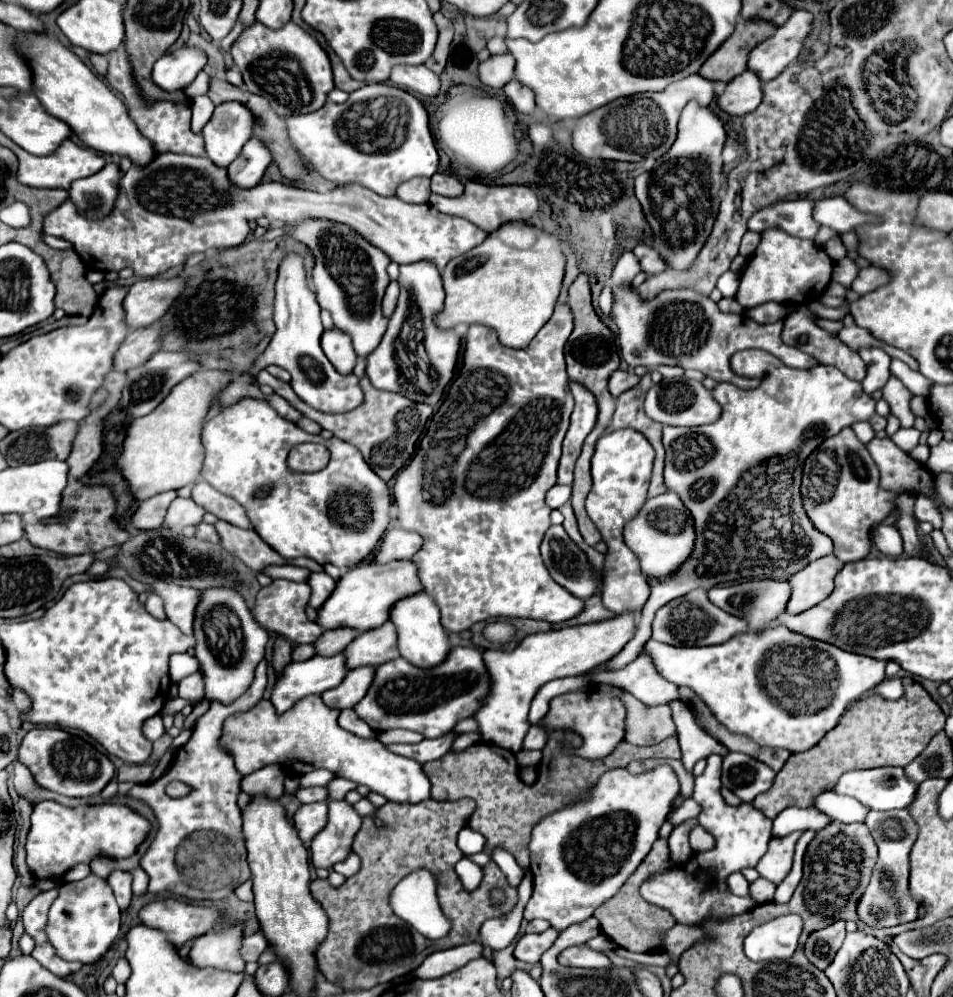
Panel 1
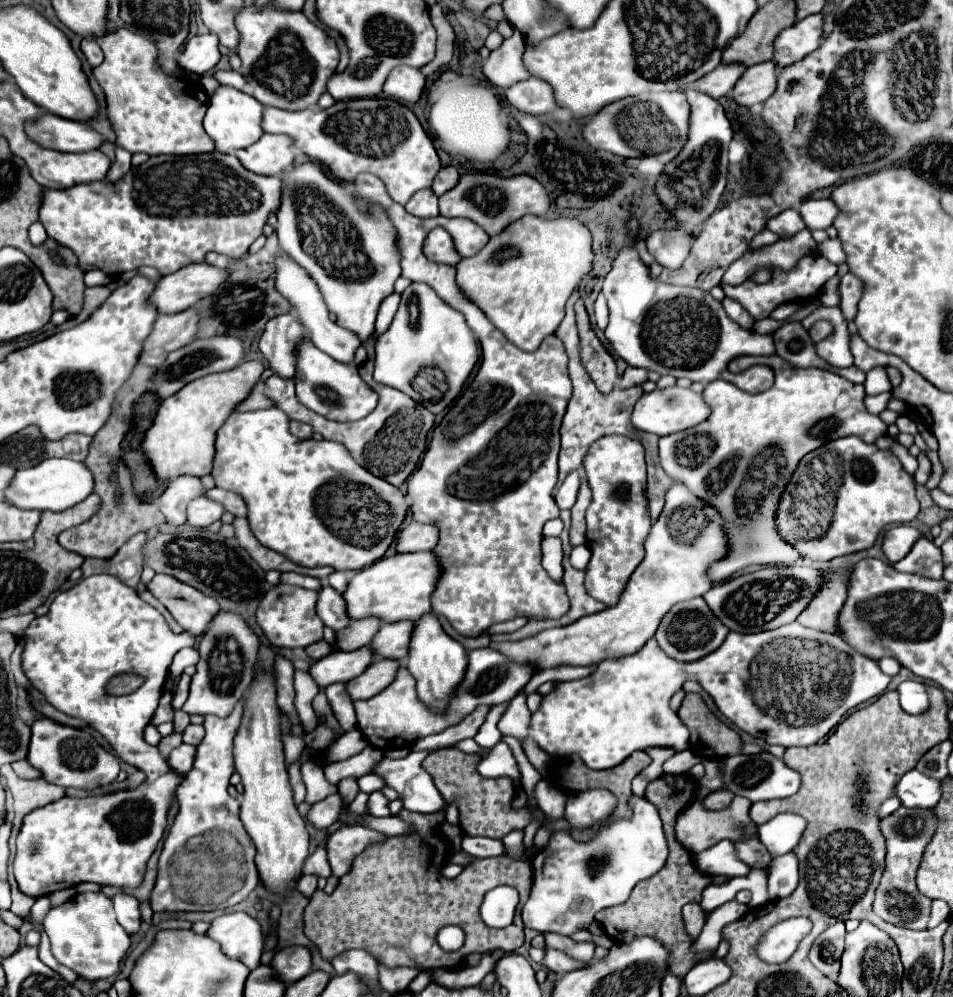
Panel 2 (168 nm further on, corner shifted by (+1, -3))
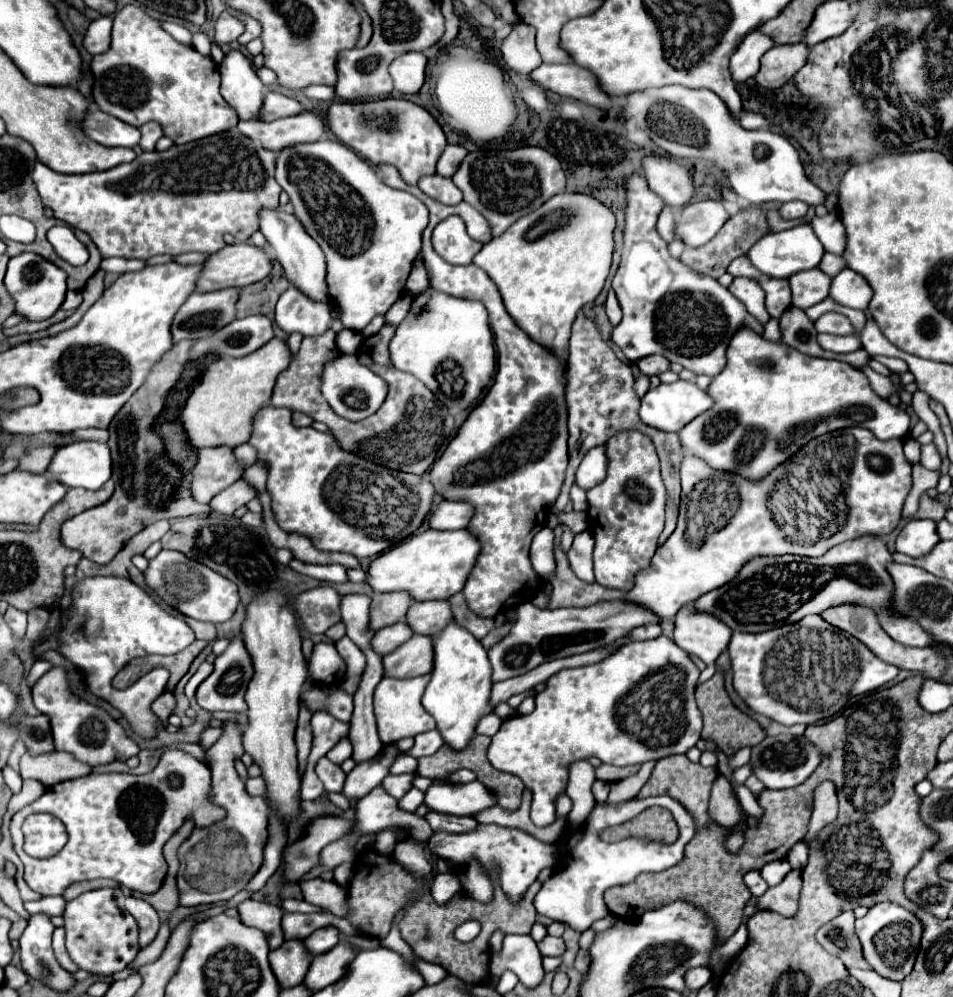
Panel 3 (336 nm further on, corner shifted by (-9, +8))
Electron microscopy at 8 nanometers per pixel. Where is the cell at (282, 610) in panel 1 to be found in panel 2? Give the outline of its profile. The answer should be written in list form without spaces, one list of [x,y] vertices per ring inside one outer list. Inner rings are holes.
[[[279,584],[271,588],[269,592],[265,592],[265,596],[261,598],[259,608],[257,608],[257,624],[261,626],[263,634],[273,646],[305,648],[323,638],[323,622],[315,614],[315,602],[317,602],[315,590]]]

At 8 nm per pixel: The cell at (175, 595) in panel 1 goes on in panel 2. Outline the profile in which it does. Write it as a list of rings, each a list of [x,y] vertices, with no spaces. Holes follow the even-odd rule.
[[[155,576],[147,588],[171,612],[177,624],[193,636],[201,636],[209,620],[219,612],[217,600],[169,576]]]

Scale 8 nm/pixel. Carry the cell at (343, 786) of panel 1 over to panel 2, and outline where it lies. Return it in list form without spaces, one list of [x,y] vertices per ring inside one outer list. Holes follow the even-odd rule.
[[[365,774],[365,776],[361,776],[361,778],[357,780],[357,784],[359,784],[359,790],[363,790],[365,794],[371,794],[371,792],[375,792],[375,790],[379,790],[379,788],[385,786],[375,774]]]

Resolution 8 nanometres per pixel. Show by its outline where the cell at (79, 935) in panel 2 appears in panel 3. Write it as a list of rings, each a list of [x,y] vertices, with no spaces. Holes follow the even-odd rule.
[[[121,889],[87,891],[67,903],[63,917],[67,931],[67,951],[79,969],[109,977],[117,971],[123,971],[139,953],[137,925],[125,909],[125,895]]]

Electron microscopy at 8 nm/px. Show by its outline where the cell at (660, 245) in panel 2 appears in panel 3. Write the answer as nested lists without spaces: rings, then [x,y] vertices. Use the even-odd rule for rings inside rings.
[[[699,201],[683,207],[675,235],[687,247],[697,247],[711,241],[723,223],[729,219],[721,201]]]

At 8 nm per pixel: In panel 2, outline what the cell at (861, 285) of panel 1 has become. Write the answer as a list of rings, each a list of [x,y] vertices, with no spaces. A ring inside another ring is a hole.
[[[847,272],[843,278],[841,278],[841,286],[839,286],[839,294],[841,294],[841,312],[847,320],[853,320],[855,316],[855,306],[859,302],[859,298],[863,296],[863,282],[861,278],[857,278],[855,274]]]

